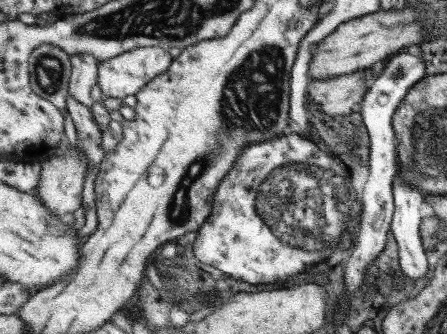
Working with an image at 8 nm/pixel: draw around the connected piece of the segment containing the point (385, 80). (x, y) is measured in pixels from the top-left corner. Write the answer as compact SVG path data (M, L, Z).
M406 51L396 53L385 66L380 66L378 75L370 83L368 91L362 97L360 103L360 116L362 124L366 127L370 146L368 161L368 177L362 191L354 195L353 201L362 205L360 223L356 237L356 245L346 260L346 271L344 271L344 293L352 295L358 291L363 284L365 271L373 263L386 244L391 215L393 214L393 197L391 194L391 183L393 175L397 170L396 164L396 139L391 129L391 116L408 88L424 77L424 62L420 56L412 56Z

